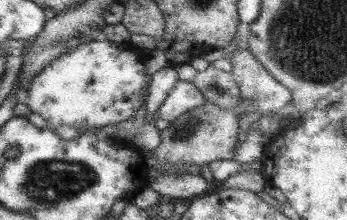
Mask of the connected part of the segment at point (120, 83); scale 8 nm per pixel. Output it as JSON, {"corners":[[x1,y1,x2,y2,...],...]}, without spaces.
{"corners":[[92,40,78,45,44,67,30,82,23,100,49,127,74,127,73,139,78,139,80,127,93,130,131,120,134,111,145,103,140,91,145,87,148,91,150,78,144,72,144,61,138,60,138,53,130,42]]}

